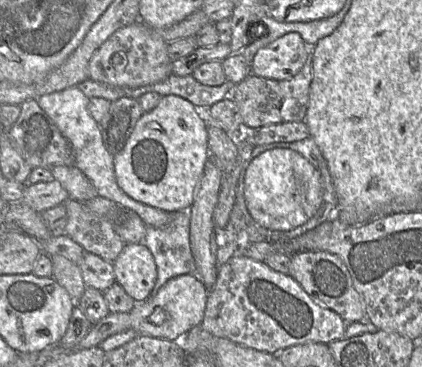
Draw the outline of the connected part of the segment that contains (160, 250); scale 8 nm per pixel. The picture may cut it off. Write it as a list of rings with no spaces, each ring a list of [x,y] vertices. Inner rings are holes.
[[[189,210],[172,214],[170,223],[164,227],[147,226],[143,244],[152,253],[157,266],[157,281],[151,292],[151,297],[154,297],[170,279],[186,274],[195,274],[196,264],[190,244]]]

